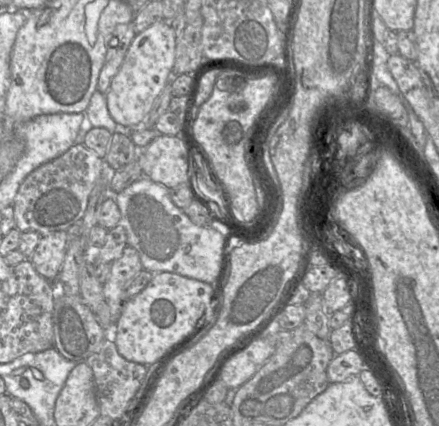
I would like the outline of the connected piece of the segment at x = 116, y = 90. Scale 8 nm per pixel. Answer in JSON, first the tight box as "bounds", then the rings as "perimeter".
{"bounds":[107,21,176,126],"perimeter":[[[159,21],[136,34],[124,61],[107,91],[108,111],[123,126],[134,126],[144,120],[156,97],[170,78],[175,61],[176,33],[170,22]]]}

